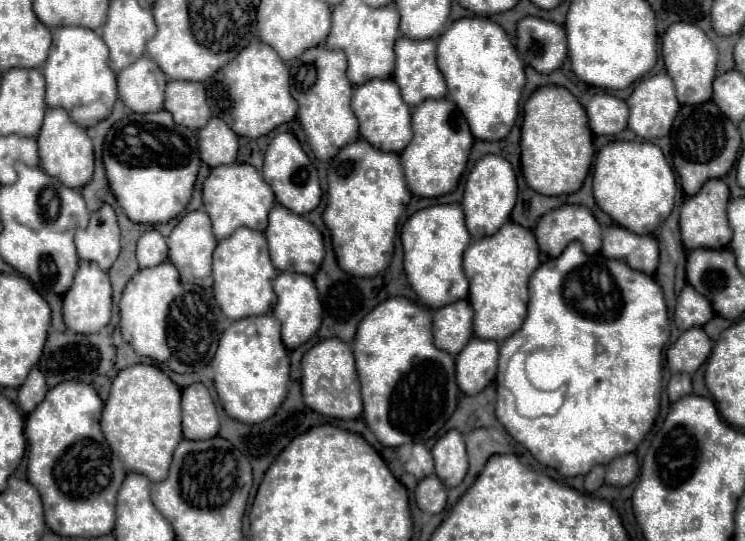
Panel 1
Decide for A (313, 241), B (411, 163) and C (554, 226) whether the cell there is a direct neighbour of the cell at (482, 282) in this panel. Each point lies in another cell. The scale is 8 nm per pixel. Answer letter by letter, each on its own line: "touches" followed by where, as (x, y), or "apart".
A: apart
B: apart
C: touches (538, 247)

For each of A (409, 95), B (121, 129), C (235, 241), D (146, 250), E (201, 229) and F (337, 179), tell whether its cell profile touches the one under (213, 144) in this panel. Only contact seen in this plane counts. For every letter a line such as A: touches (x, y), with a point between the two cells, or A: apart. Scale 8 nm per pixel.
A: apart
B: touches (197, 147)
C: apart
D: apart
E: apart
F: apart

